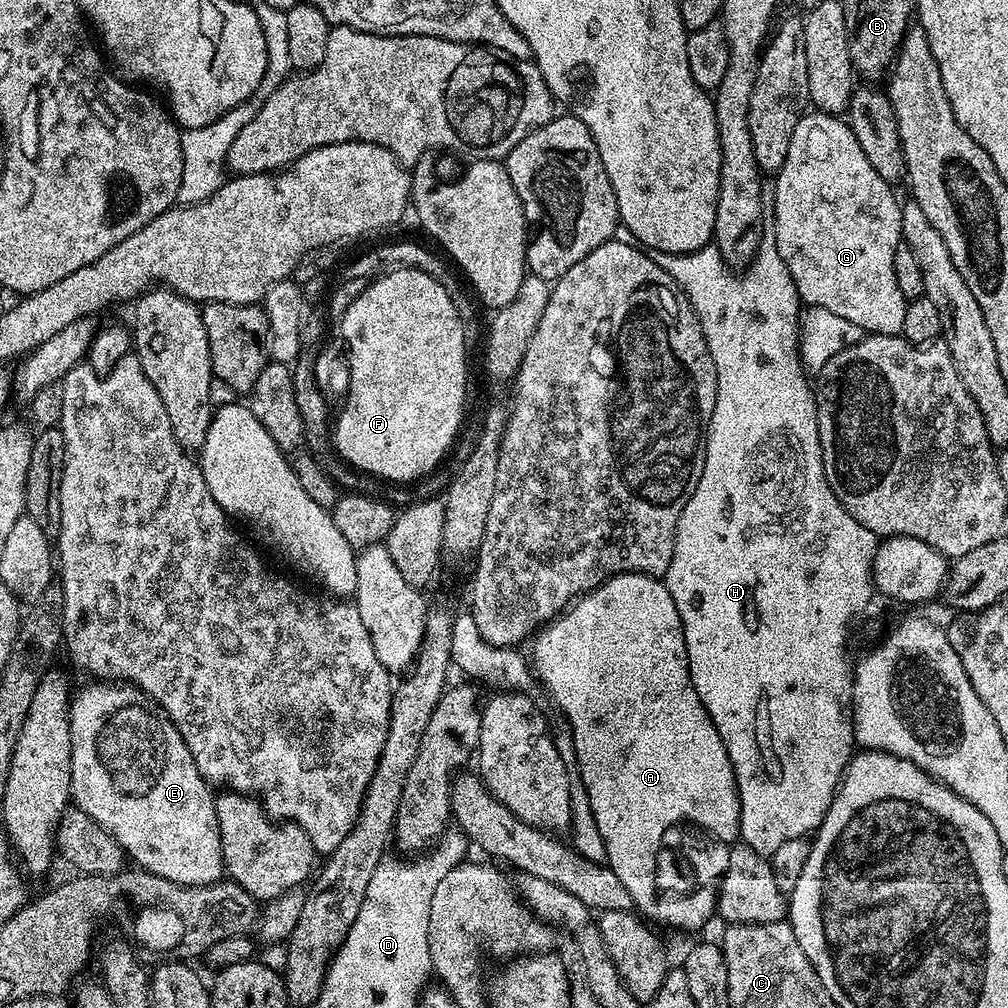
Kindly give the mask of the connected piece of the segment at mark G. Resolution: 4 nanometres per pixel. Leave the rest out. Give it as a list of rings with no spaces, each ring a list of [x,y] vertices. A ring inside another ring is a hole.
[[[819,110],[809,111],[801,116],[798,126],[794,126],[794,134],[790,134],[790,150],[786,150],[786,158],[782,162],[779,172],[775,173],[776,197],[770,200],[770,216],[776,219],[776,229],[774,235],[776,238],[776,249],[786,262],[786,270],[794,278],[794,286],[798,290],[801,301],[808,308],[821,308],[830,310],[830,314],[838,314],[838,318],[846,318],[846,322],[854,322],[854,326],[860,328],[861,333],[871,334],[873,336],[898,336],[904,331],[906,322],[906,310],[908,301],[904,299],[902,290],[898,290],[898,278],[894,274],[894,250],[902,242],[902,214],[900,213],[902,204],[894,193],[893,185],[887,184],[870,166],[866,159],[866,154],[862,154],[862,146],[858,146],[858,138],[849,130],[847,123],[840,116],[830,116],[827,112]]]

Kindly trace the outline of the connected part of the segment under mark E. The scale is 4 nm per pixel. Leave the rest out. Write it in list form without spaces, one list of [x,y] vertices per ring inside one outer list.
[[[88,682],[84,689],[77,691],[72,697],[72,800],[75,807],[81,808],[104,832],[109,832],[123,846],[125,853],[137,860],[139,867],[145,872],[153,872],[156,876],[166,878],[175,884],[214,884],[225,875],[224,855],[222,854],[222,838],[218,830],[218,814],[216,813],[216,796],[213,785],[202,778],[198,766],[194,762],[194,754],[190,754],[190,746],[178,734],[178,726],[158,706],[153,696],[148,695],[135,684],[127,682]]]

